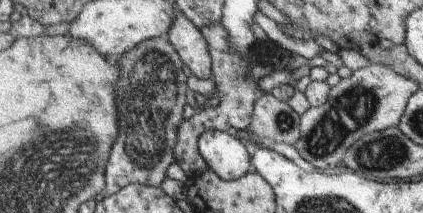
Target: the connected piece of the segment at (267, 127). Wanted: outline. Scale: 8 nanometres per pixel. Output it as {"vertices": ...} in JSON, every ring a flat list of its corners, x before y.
{"vertices":[[276,92,265,93,255,103,249,131,262,139,295,146,301,137,301,115]]}

